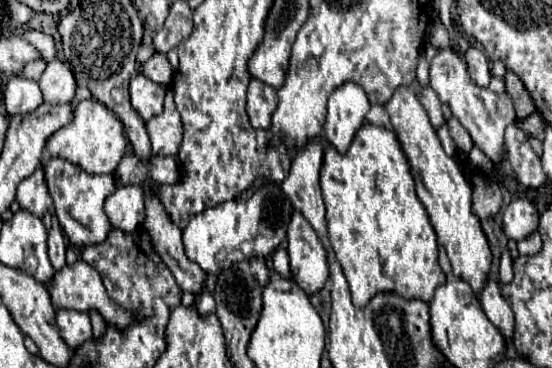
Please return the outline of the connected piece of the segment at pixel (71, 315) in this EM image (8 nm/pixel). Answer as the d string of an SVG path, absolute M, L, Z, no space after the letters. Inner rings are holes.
M56 310L56 326L60 330L62 340L70 348L78 348L82 342L92 338L92 326L86 312L80 310Z

